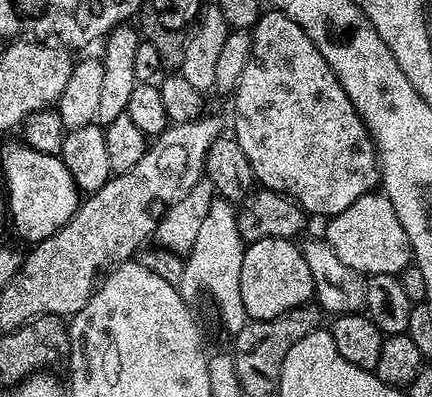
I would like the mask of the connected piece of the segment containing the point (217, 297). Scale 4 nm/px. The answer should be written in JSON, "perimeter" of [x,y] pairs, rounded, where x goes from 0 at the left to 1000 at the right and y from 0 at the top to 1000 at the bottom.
{"perimeter":[[[500,494],[486,514],[486,534],[470,552],[451,597],[447,625],[426,650],[424,728],[454,730],[472,720],[477,738],[491,748],[500,781],[509,788],[509,811],[542,846],[565,824],[569,793],[560,766],[556,708],[560,705],[560,645],[567,607],[551,584],[549,521],[512,494]]]}

